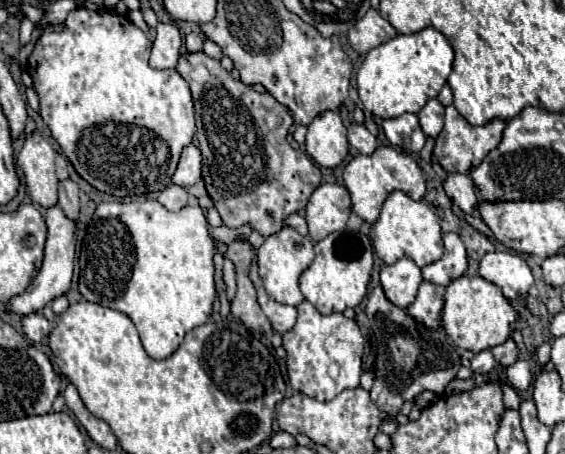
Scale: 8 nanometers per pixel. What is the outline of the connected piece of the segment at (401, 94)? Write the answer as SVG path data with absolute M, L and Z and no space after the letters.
M435 28L417 34L399 34L393 40L369 50L357 72L357 90L363 106L377 118L397 118L401 114L417 114L427 100L435 98L447 82L453 68L453 48Z

